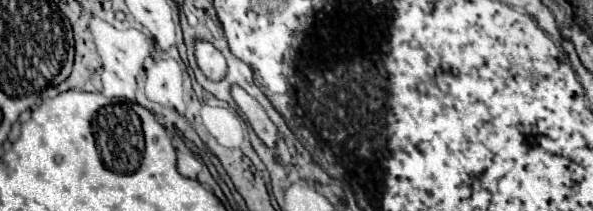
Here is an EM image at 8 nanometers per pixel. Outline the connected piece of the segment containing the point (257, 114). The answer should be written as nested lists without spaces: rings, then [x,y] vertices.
[[[231,87],[231,95],[235,99],[235,103],[241,107],[241,111],[245,113],[247,121],[251,123],[253,131],[257,133],[257,137],[267,145],[267,147],[277,147],[277,127],[273,125],[273,121],[267,117],[265,109],[257,103],[257,99],[253,99],[249,93],[245,93],[241,87]]]

